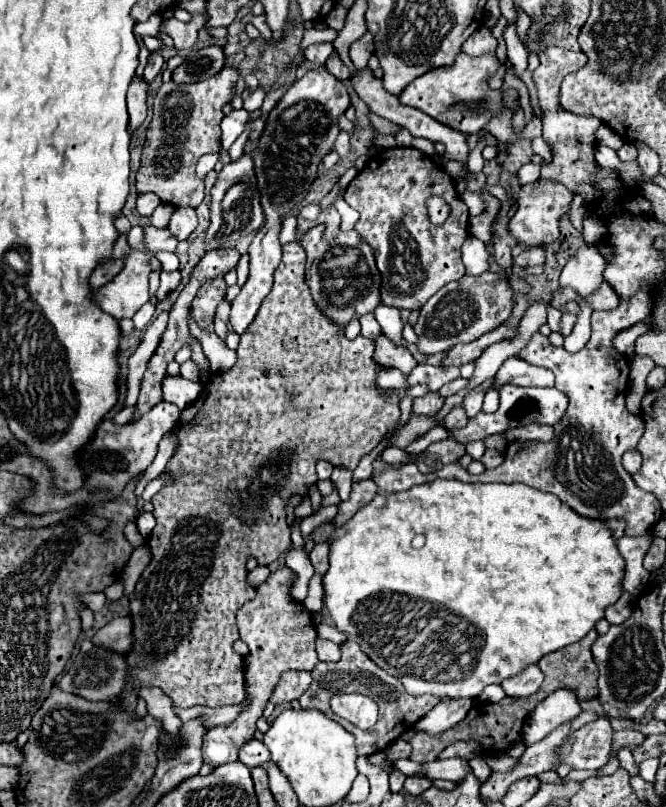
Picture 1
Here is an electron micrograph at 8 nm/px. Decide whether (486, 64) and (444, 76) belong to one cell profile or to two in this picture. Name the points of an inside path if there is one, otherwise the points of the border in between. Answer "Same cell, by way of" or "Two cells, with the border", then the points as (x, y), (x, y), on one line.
Same cell, by way of (467, 75)

